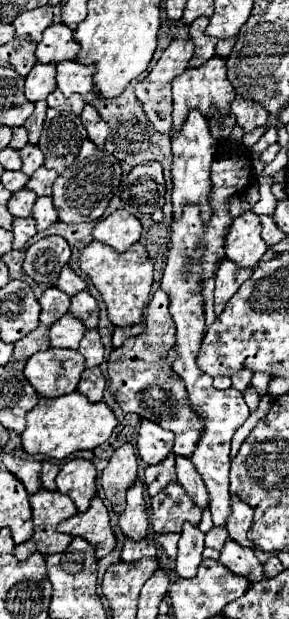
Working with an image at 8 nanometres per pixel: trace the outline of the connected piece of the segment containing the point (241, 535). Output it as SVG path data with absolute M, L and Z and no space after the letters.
M232 497L232 515L230 515L228 527L226 527L230 533L230 539L240 543L242 547L254 547L252 541L248 541L248 537L246 537L250 525L252 525L252 509L238 497Z

